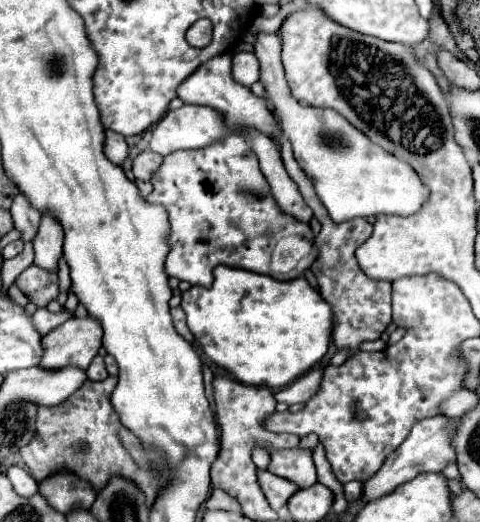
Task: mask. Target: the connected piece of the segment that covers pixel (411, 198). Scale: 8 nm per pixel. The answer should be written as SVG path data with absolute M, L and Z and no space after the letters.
M259 34L255 42L255 56L261 64L259 82L265 86L271 110L293 146L295 160L311 178L319 200L335 222L379 214L411 216L423 208L429 198L429 188L423 184L419 174L407 166L405 160L385 152L361 130L355 130L355 126L335 110L301 106L291 96L291 90L285 82L281 40L277 34Z

